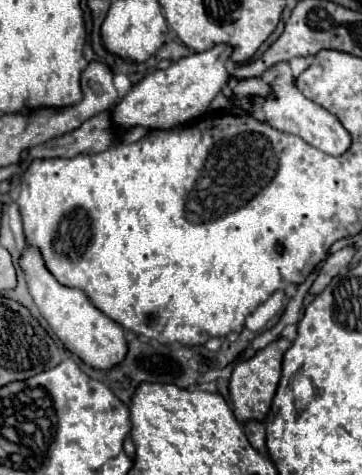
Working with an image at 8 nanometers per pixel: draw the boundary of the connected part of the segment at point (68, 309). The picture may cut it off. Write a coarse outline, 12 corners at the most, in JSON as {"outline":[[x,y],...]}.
{"outline":[[39,248],[19,266],[57,338],[99,370],[123,360],[123,328],[59,284]]}

